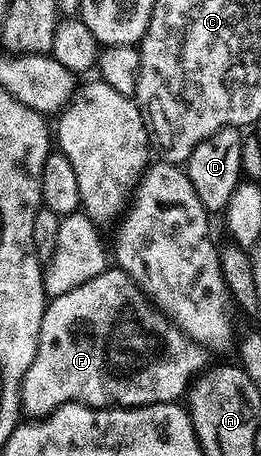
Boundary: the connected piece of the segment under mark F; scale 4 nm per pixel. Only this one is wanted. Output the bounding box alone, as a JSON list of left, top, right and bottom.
[20,267,209,419]

